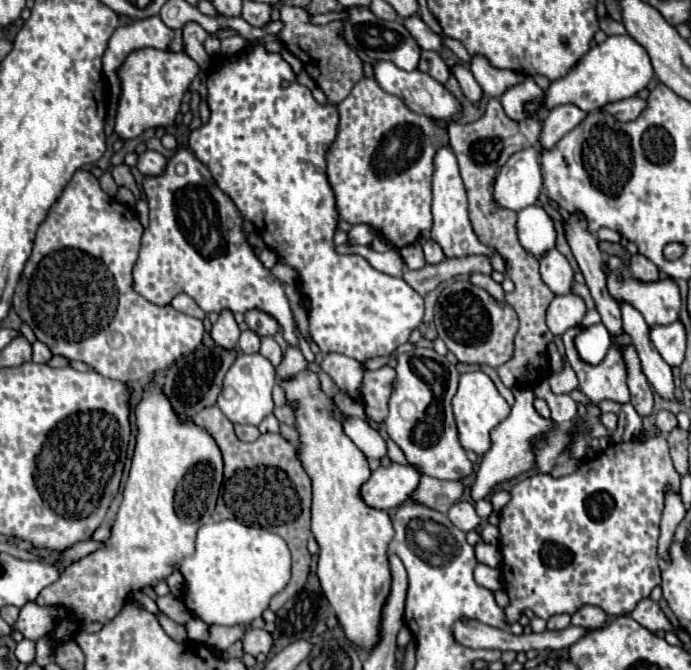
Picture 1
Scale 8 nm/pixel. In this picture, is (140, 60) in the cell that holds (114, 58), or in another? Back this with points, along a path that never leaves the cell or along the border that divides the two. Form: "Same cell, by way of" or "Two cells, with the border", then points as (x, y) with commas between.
Two cells, with the border (120, 99), (122, 81), (119, 79), (118, 72), (132, 52), (143, 50), (144, 48), (157, 48), (158, 50), (169, 51)

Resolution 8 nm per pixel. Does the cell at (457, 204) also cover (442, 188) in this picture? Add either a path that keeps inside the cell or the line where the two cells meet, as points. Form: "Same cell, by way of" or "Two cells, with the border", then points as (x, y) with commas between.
Same cell, by way of (447, 200)

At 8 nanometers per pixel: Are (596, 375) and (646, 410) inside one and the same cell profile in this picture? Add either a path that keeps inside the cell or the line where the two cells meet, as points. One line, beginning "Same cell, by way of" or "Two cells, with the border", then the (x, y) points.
Two cells, with the border (621, 347), (622, 358), (624, 359), (624, 364), (626, 365), (626, 384), (628, 385), (630, 391), (630, 403)

